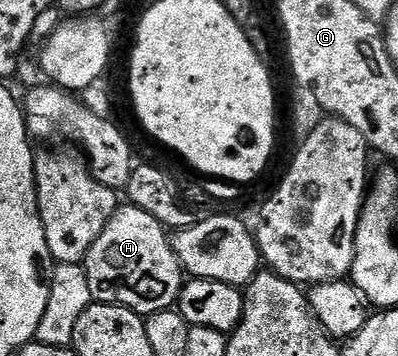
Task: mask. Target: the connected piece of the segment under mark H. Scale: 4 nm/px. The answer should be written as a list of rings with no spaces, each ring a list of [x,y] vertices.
[[[119,206],[87,253],[84,266],[94,302],[116,303],[143,317],[171,310],[182,292],[184,272],[167,228],[139,207]]]

